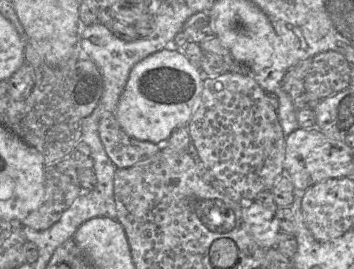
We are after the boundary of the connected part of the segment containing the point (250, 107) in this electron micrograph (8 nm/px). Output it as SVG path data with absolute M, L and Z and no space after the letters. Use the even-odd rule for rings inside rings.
M224 72L215 77L205 77L203 81L203 89L200 94L197 108L187 124L191 142L196 147L199 157L204 165L209 169L213 178L223 182L226 186L233 188L241 196L241 204L254 202L256 195L262 191L271 191L281 174L284 172L284 157L285 157L285 135L278 121L276 110L273 109L266 99L266 92L249 73Z

